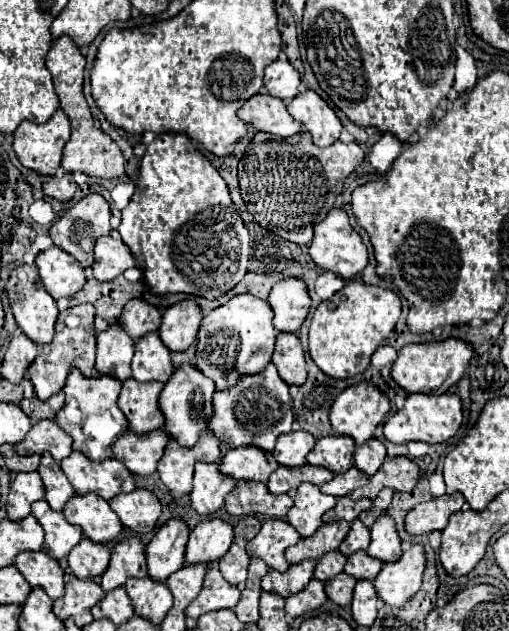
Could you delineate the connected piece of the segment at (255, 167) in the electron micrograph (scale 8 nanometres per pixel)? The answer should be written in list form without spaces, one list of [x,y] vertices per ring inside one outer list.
[[[258,132],[246,146],[238,164],[240,194],[246,210],[262,228],[280,234],[280,238],[288,242],[300,246],[310,244],[314,224],[334,208],[344,180],[358,170],[362,160],[364,152],[356,142],[338,140],[328,148],[318,148],[306,132],[292,138],[276,138],[268,132]]]

